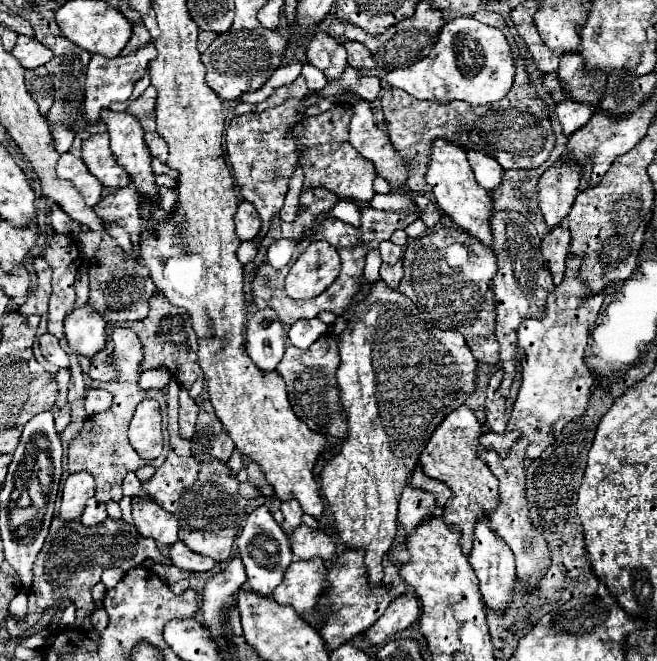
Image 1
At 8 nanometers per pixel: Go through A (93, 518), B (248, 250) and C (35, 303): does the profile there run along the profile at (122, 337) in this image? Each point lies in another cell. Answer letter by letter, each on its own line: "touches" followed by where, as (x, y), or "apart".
A: touches (99, 502)
B: apart
C: apart

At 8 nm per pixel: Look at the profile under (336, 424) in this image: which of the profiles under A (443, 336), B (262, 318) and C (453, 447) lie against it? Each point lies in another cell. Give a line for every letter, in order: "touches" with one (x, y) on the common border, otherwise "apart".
A: touches (338, 389)
B: touches (281, 359)
C: apart

